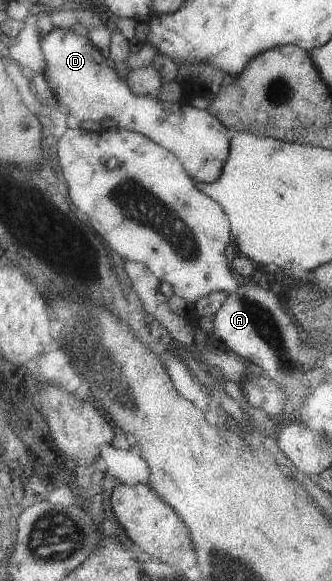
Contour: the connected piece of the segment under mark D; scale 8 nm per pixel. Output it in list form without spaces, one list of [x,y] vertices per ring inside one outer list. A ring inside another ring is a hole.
[[[55,28],[43,35],[40,47],[45,55],[45,79],[49,90],[67,107],[71,122],[93,120],[115,120],[117,127],[142,132],[164,148],[172,150],[190,172],[197,184],[216,182],[223,173],[224,166],[231,153],[234,133],[206,112],[203,105],[162,102],[155,94],[136,94],[130,90],[128,81],[124,82],[118,74],[114,60],[104,58],[104,54],[82,34],[76,34],[65,28]]]

